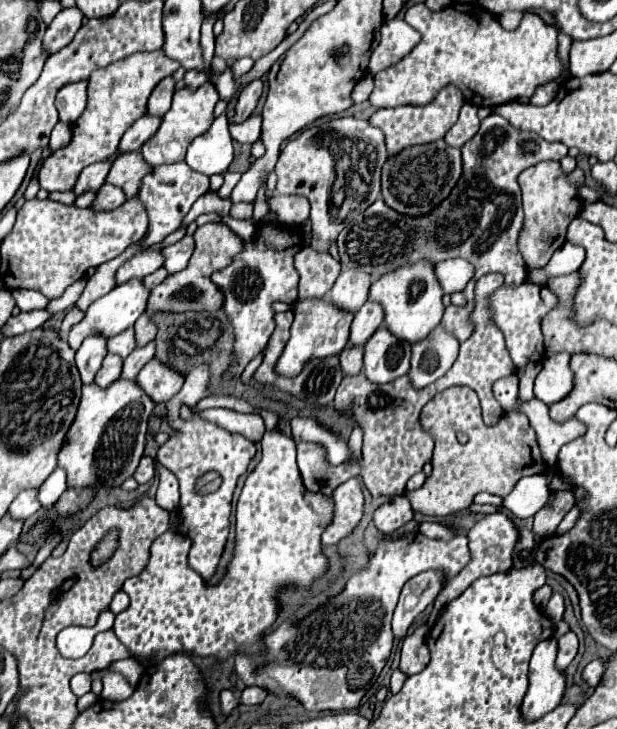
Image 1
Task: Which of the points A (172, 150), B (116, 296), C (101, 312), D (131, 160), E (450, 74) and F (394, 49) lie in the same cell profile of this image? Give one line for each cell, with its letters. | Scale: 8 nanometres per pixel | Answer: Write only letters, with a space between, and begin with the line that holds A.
A
B C
D
E
F

